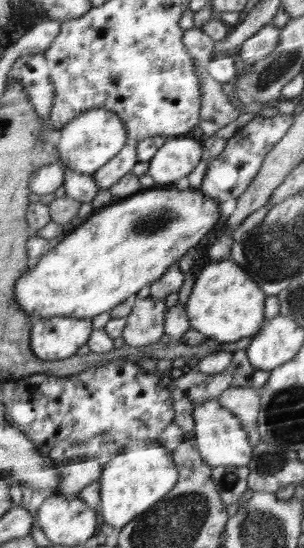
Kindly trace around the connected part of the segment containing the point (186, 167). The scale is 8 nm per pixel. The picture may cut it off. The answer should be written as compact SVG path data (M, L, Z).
M174 136L167 139L164 145L158 148L154 157L149 161L149 170L147 172L153 177L156 183L163 184L183 184L190 173L200 165L200 153L202 153L202 145L194 138L185 136Z

